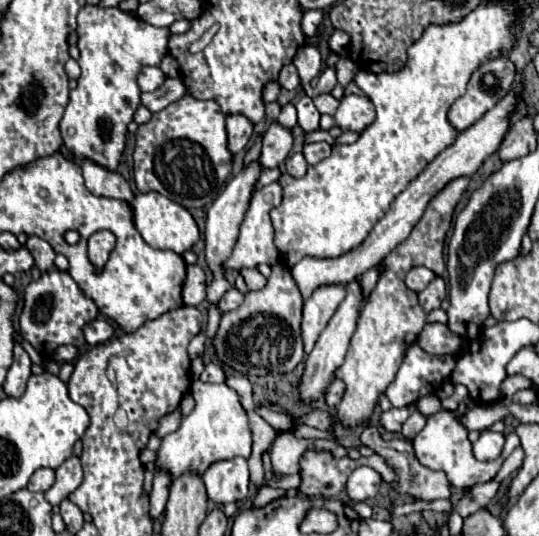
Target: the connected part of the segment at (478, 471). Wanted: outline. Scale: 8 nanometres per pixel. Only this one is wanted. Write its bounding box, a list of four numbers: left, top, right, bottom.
[412,412,520,488]

